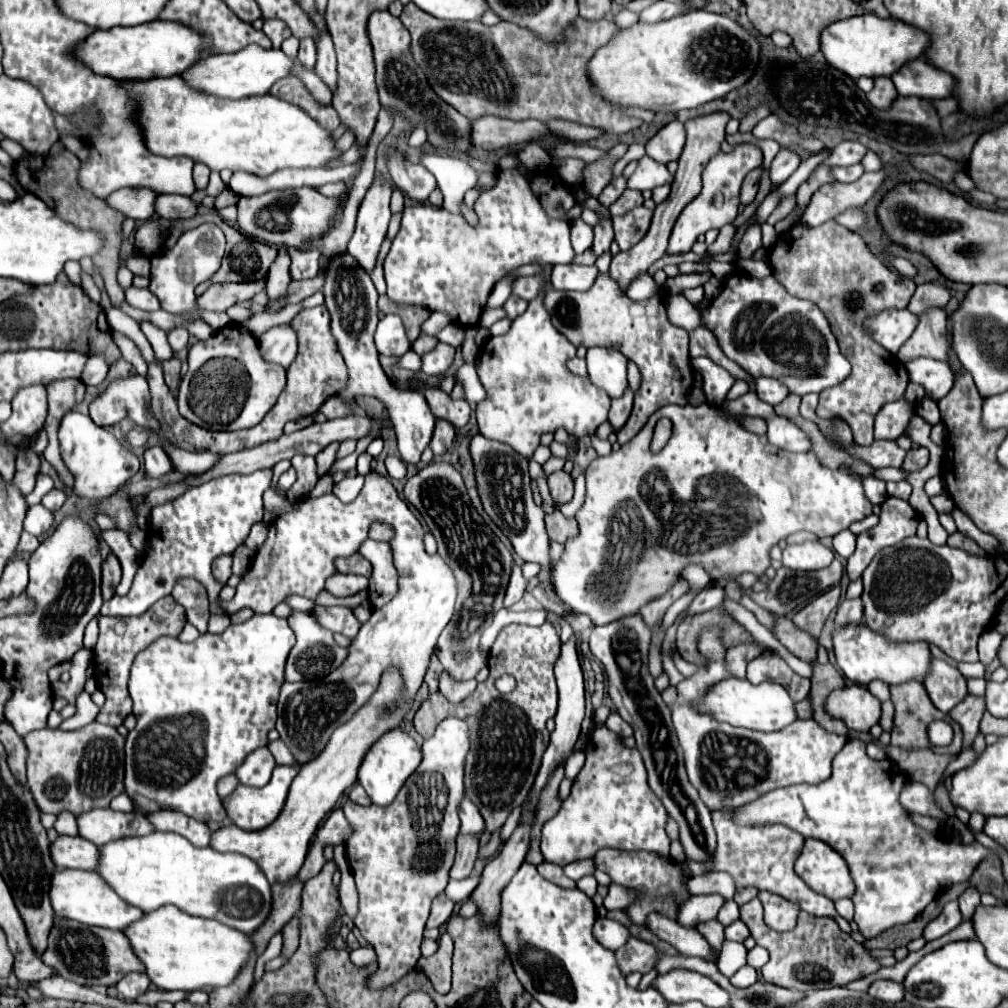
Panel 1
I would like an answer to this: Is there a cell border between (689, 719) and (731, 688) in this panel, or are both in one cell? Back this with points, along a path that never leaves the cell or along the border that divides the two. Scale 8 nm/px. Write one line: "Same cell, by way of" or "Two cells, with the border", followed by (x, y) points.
Two cells, with the border (693, 704), (694, 709), (701, 711), (703, 714), (711, 715), (711, 718), (717, 719), (719, 722), (765, 732)

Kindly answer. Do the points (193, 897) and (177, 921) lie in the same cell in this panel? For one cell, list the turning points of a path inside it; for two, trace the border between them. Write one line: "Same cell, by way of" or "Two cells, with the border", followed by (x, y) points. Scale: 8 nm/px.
Two cells, with the border (144, 912), (152, 912), (172, 904), (191, 916), (215, 919), (221, 922), (221, 924), (226, 924), (231, 926), (231, 928), (236, 928), (250, 935)

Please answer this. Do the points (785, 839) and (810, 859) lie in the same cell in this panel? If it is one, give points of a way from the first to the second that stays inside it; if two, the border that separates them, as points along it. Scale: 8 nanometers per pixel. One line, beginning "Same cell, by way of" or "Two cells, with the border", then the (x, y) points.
Two cells, with the border (806, 839), (800, 858), (795, 862), (795, 872), (803, 882), (806, 882), (806, 885), (809, 885), (811, 890), (825, 895), (834, 903)

